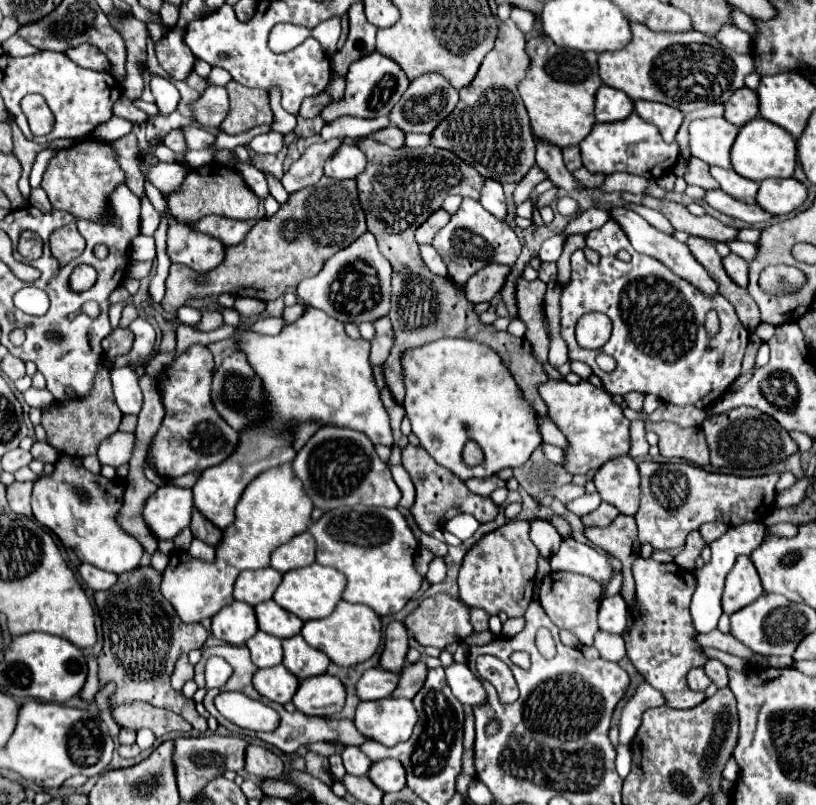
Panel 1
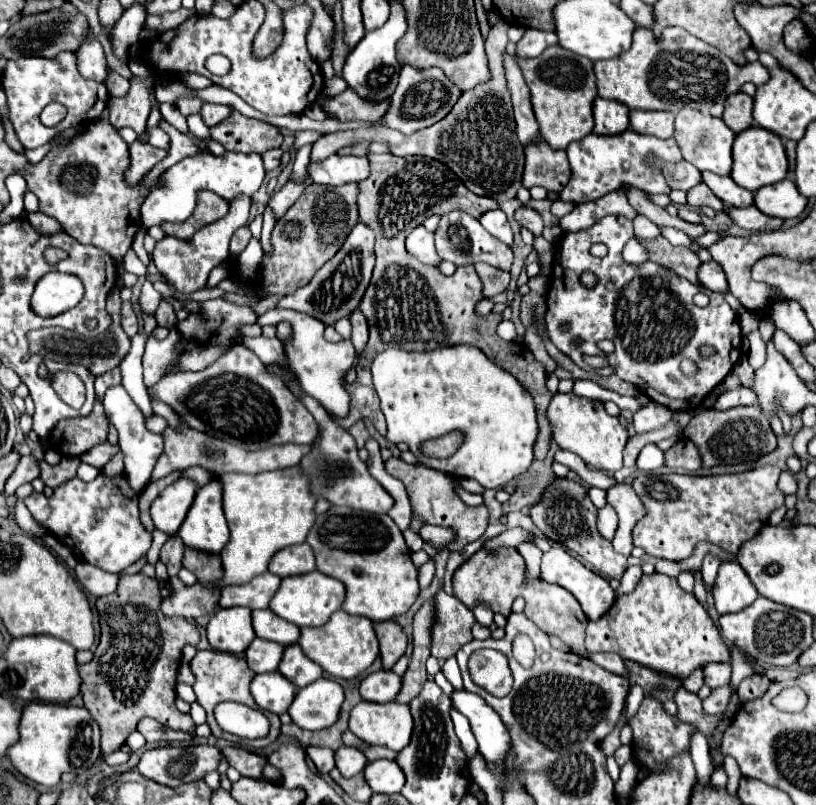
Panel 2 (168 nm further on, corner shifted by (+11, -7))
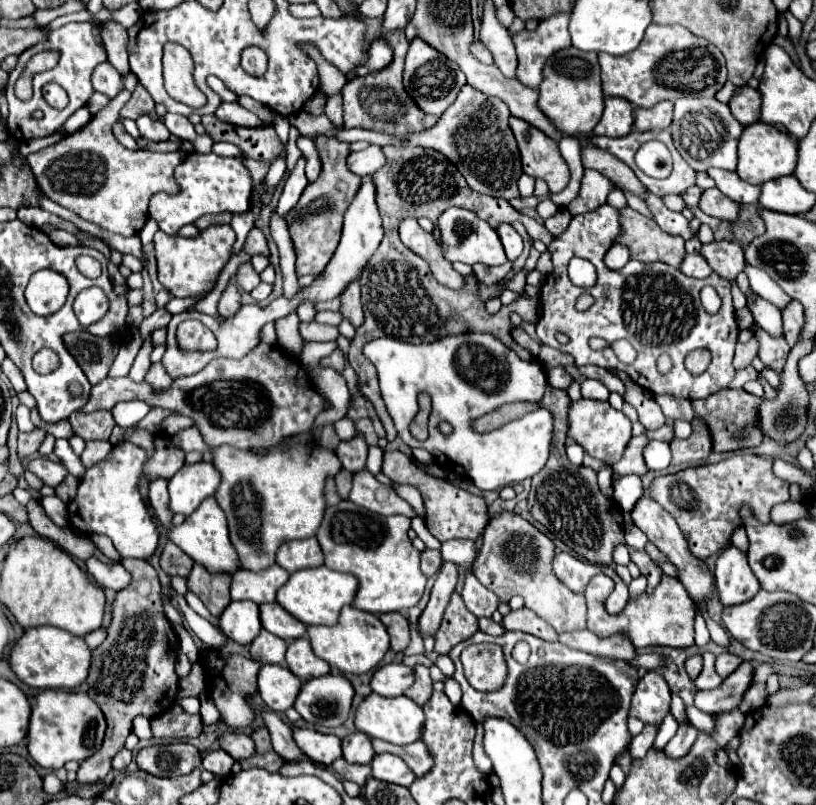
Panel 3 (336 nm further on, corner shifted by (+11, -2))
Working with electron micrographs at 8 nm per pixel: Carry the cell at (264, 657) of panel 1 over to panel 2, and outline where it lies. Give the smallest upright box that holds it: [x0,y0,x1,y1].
[245,638,283,674]

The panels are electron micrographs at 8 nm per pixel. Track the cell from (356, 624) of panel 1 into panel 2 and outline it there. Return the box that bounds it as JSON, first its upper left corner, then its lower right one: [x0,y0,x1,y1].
[297,610,379,678]

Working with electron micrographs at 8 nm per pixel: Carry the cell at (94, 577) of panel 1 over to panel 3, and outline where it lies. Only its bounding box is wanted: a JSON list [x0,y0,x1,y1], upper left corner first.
[85,557,131,591]

